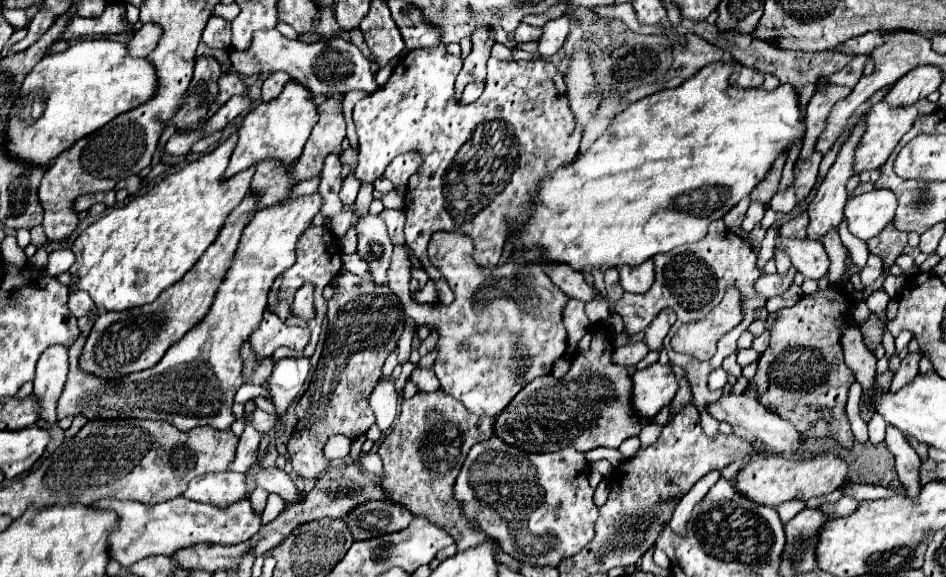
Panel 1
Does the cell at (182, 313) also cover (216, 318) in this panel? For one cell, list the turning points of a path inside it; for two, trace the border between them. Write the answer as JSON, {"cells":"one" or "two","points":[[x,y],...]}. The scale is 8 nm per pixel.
{"cells":"two","points":[[178,341],[206,316],[216,291]]}

